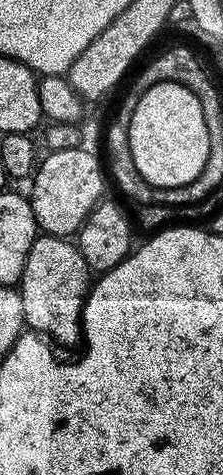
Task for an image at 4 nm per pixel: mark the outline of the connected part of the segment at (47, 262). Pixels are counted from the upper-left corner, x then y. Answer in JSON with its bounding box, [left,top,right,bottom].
[21,234,92,347]

